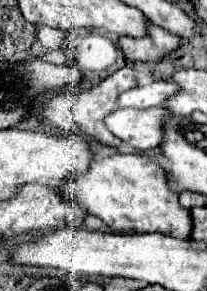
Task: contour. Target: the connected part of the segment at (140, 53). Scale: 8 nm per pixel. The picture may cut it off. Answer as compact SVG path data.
M150 23L148 35L142 39L122 37L122 51L132 61L162 61L180 45L180 37Z

